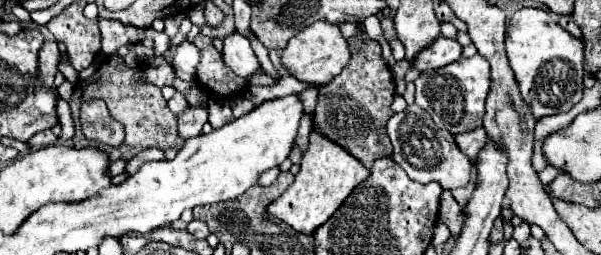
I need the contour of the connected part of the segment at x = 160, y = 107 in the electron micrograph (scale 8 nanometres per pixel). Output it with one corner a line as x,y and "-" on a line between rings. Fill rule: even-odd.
113,55
109,57
89,79
85,81
77,81
75,83
75,89
73,89
73,95
69,99
69,105
71,105
71,113
73,113
73,121
75,121
75,135
73,135
73,143
75,147
83,149
83,147
89,147
93,143
89,143
85,139
85,135
81,133
79,129
79,107
89,101
89,99
103,99
109,107
109,113
113,115
113,119
117,119
123,127
125,127
125,143
117,149
111,149
111,147
101,147
97,145
97,149
105,151
109,155
109,163
117,161
117,159
123,159
123,161
129,161
131,157
135,157
139,151
143,149
149,149
149,147
155,147
155,149
161,149
165,153
165,159
173,159
179,149
183,147
183,139
179,137
177,133
177,117
169,111
167,107
167,101
165,97
161,95
161,89
155,87
155,85
137,85
139,81
139,67
137,69
129,69
125,67
123,59

